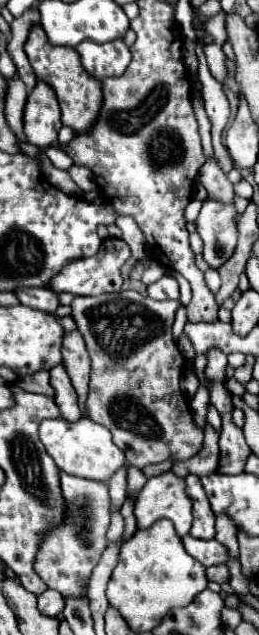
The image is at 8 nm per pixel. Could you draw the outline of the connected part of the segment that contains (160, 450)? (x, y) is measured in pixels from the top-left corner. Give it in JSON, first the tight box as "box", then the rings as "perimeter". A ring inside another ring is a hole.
{"box":[70,290,204,470],"perimeter":[[[122,290],[106,296],[78,296],[70,304],[72,318],[84,336],[92,360],[86,414],[90,420],[106,426],[112,432],[114,444],[122,448],[126,462],[140,470],[144,466],[158,464],[168,458],[188,460],[198,454],[204,440],[204,432],[194,426],[188,400],[178,384],[184,368],[184,356],[180,354],[174,342],[172,324],[180,306],[180,300],[158,302],[134,290]]]}

